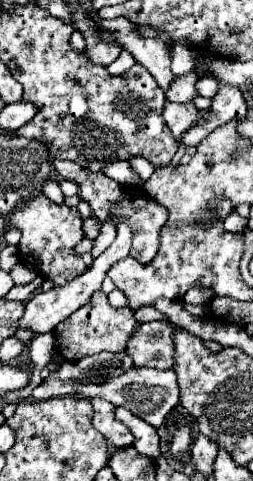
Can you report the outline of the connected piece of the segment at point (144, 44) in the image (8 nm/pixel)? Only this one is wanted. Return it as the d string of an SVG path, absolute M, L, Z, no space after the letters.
M93 16L95 22L111 32L119 34L119 42L125 50L133 54L133 58L149 70L149 74L157 80L157 84L167 92L171 82L173 82L173 72L171 72L171 56L167 48L153 38L139 38L133 32L133 24L127 18L115 18L115 20L101 20L99 16Z

